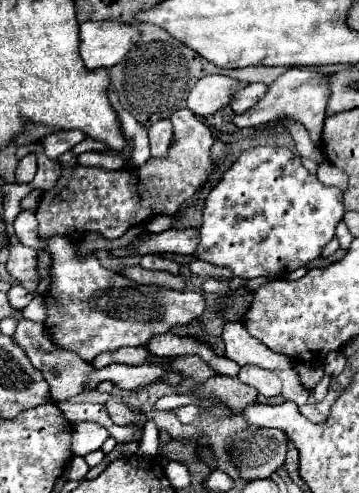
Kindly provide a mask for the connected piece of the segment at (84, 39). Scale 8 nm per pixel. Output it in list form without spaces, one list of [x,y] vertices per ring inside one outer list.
[[[116,20],[82,22],[80,48],[86,68],[112,68],[128,54],[128,46],[134,46],[138,36],[140,34],[134,26],[126,26]]]

